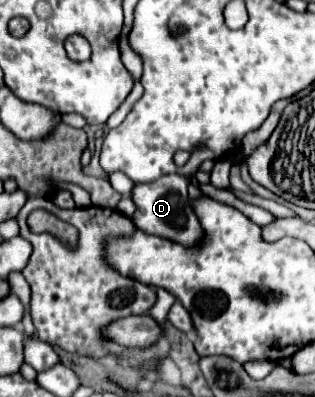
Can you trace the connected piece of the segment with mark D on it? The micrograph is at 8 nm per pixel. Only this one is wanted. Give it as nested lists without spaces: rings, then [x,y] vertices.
[[[166,174],[154,182],[134,184],[132,202],[136,206],[132,222],[144,232],[164,236],[168,240],[176,240],[178,244],[184,244],[184,246],[194,246],[202,240],[200,222],[196,220],[196,214],[192,212],[192,208],[188,206],[186,186],[178,182],[178,174]]]

